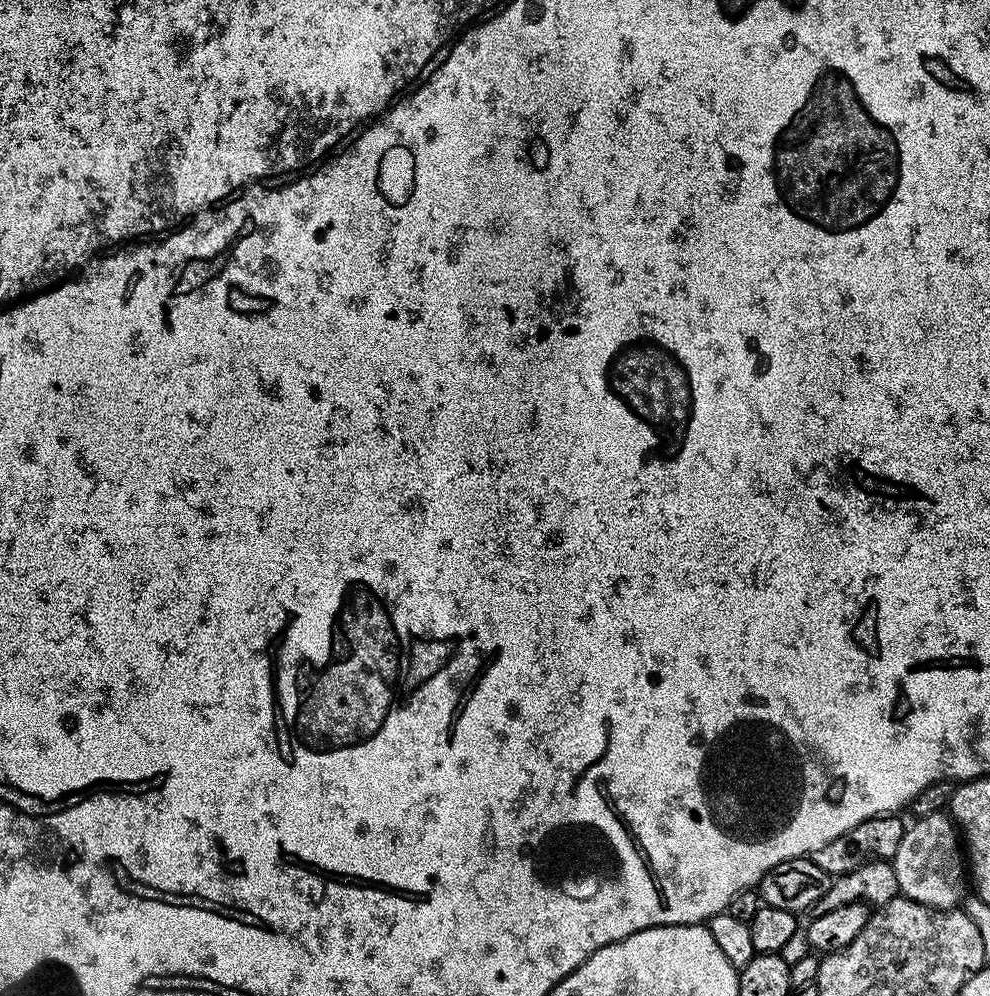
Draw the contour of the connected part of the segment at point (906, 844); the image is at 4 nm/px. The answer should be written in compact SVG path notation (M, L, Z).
M944 810L911 822L902 834L898 854L891 860L894 874L898 874L900 895L931 908L955 909L959 905L956 903L965 899L964 884L966 888L966 856L957 825Z

